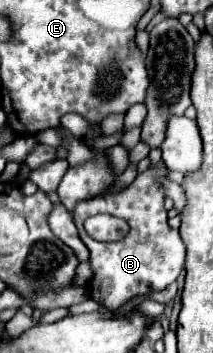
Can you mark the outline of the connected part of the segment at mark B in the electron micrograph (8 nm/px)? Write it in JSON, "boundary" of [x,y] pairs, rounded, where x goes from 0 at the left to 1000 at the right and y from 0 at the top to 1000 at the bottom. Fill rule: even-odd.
{"boundary":[[[779,473],[751,484],[695,479],[667,496],[629,507],[610,530],[545,552],[488,552],[488,558],[441,558],[413,569],[376,569],[347,598],[347,632],[366,643],[376,677],[423,711],[423,756],[441,768],[441,785],[423,790],[413,824],[441,853],[479,864],[479,875],[535,881],[563,875],[592,853],[648,836],[685,836],[714,824],[761,824],[798,802],[817,802],[864,762],[864,728],[873,705],[864,688],[836,666],[826,649],[798,649],[779,632],[779,592],[770,592],[770,535],[732,513],[742,490],[779,490]],[[460,603],[507,603],[535,615],[563,615],[601,632],[610,654],[592,660],[582,677],[563,683],[441,683],[404,654],[394,654],[394,626],[432,609]]]}

